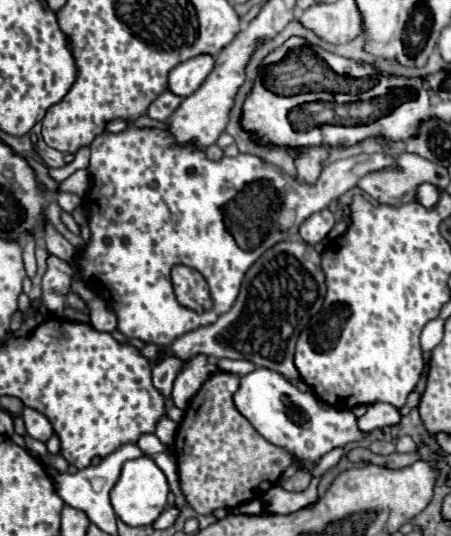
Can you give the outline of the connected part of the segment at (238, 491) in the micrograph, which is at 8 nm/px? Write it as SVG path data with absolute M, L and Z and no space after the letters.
M215 372L189 402L175 436L181 492L197 514L211 514L215 508L231 510L263 496L295 460L289 450L267 442L249 420L237 412L231 400L237 390L237 380L237 374Z

